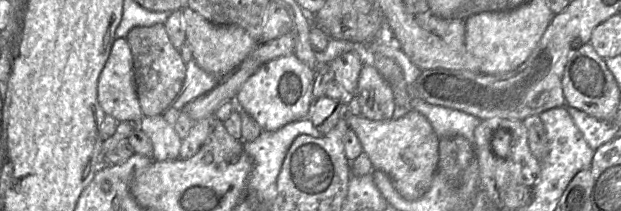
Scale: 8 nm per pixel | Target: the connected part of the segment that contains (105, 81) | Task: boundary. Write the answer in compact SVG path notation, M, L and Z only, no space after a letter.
M117 38L113 43L111 53L99 77L98 101L105 114L113 116L119 122L132 122L138 127L138 122L144 116L135 87L133 56L127 38Z

